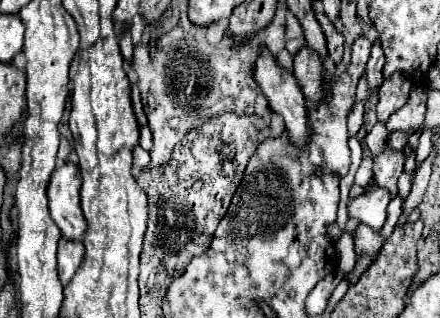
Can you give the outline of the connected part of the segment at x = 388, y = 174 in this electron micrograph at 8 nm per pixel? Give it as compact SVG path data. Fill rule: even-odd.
M386 147L378 157L374 157L374 177L376 183L388 189L396 197L396 181L404 173L404 151L394 151Z

